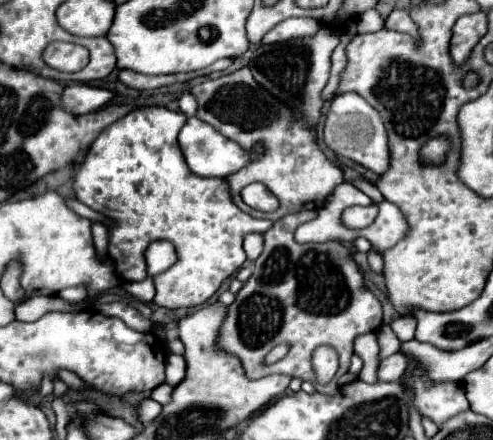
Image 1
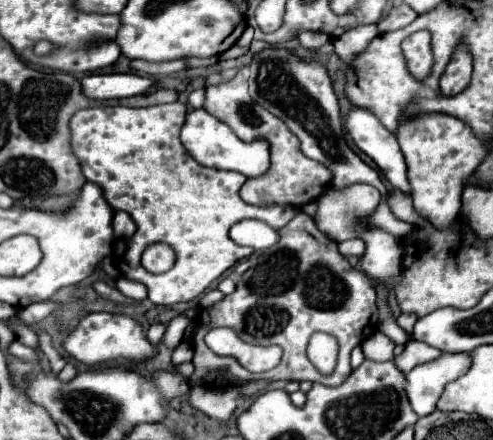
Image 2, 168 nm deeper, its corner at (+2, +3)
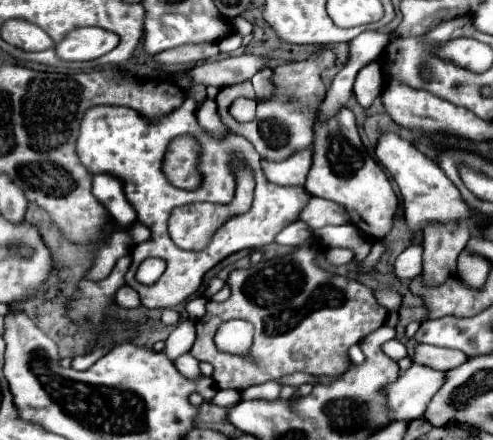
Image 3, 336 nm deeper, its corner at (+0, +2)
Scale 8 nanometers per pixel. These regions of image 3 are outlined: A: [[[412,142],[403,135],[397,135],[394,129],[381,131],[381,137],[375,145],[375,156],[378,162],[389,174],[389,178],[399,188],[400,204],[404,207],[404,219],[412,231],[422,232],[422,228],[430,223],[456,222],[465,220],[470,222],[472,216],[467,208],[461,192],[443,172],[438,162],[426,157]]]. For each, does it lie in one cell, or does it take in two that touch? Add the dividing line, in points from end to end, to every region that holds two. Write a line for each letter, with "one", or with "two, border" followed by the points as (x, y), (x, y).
A: one

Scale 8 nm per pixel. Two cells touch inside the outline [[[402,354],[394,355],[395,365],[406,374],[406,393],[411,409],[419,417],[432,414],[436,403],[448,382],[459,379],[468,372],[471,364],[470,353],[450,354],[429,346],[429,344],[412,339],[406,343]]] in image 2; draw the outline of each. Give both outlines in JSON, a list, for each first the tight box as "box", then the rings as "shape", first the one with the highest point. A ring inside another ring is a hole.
[{"box":[394,339,442,374],"shape":[[[412,339],[406,343],[405,350],[402,354],[394,355],[395,365],[407,374],[415,366],[426,364],[426,362],[435,361],[436,358],[442,357],[442,350],[429,346],[429,344]]]},{"box":[406,353,470,417],"shape":[[[444,353],[435,361],[415,366],[406,374],[406,393],[411,409],[419,417],[432,414],[448,382],[459,379],[468,372],[470,353]]]}]

